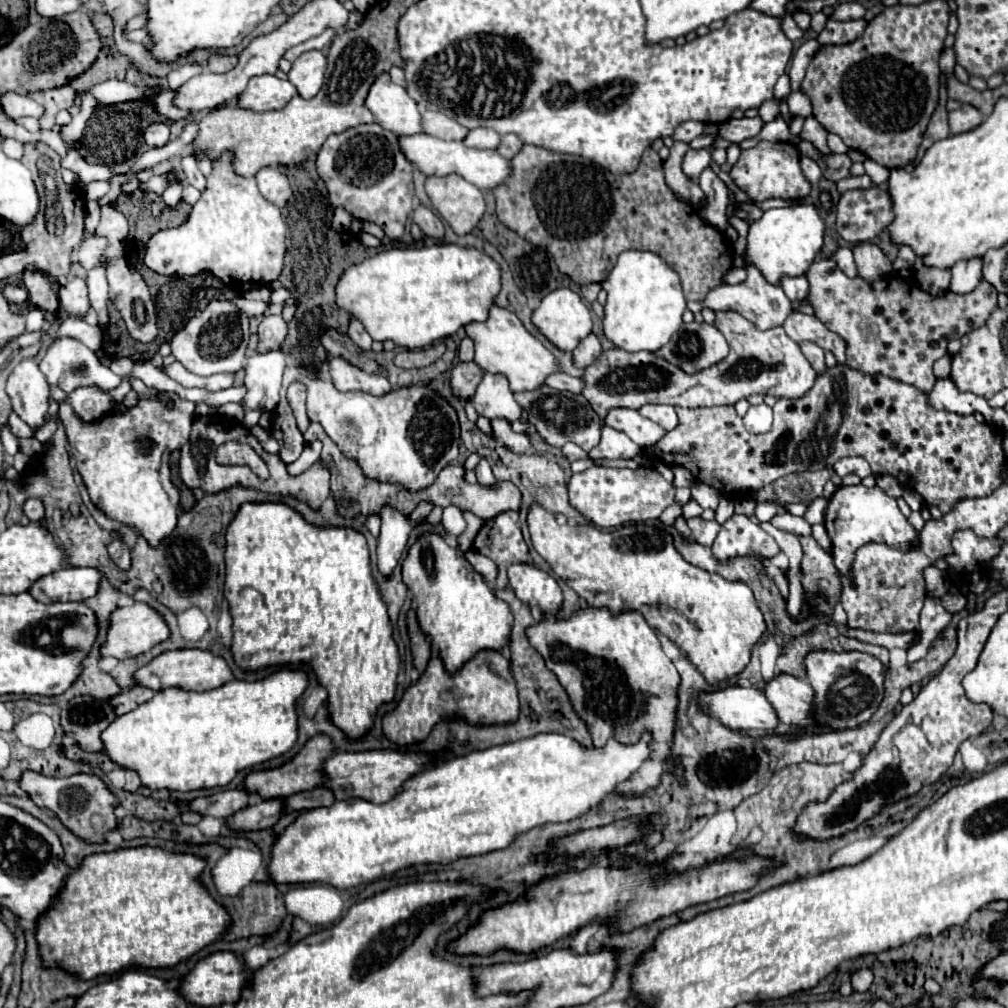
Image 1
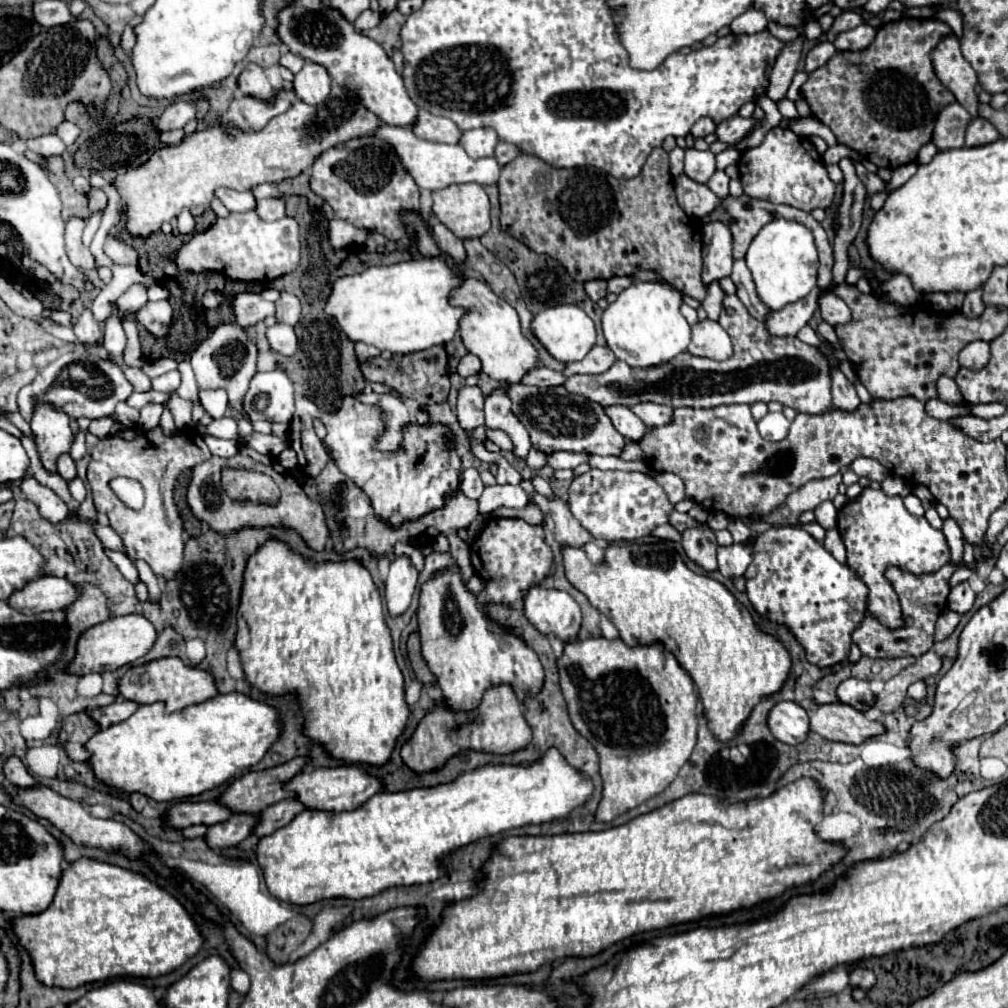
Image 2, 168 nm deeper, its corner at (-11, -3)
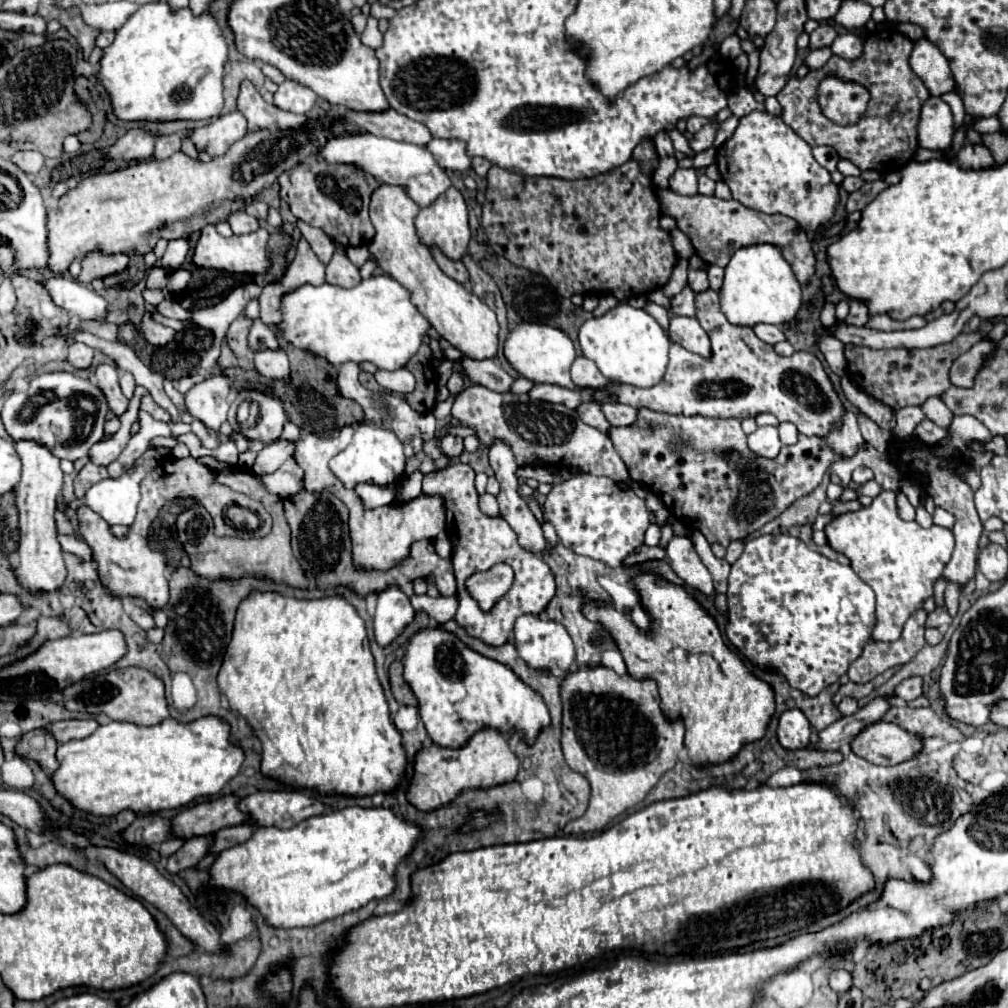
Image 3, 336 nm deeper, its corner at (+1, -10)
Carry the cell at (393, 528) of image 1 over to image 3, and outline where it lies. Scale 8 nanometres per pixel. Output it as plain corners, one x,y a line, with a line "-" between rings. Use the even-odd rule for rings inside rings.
387,587
377,599
377,611
373,617
375,641
379,647
393,643
405,627
415,619
415,609
409,603
409,597
397,587

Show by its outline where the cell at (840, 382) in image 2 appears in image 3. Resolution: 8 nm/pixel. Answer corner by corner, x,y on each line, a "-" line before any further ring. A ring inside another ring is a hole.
851,411
845,413
841,425
831,435
827,435
825,441
843,459
851,459
863,447
863,443
865,443
863,437
861,437
861,431
857,427
857,417

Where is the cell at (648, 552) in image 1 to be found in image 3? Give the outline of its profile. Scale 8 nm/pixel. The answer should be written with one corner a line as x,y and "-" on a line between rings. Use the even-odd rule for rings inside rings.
645,573
635,577
635,587
641,595
643,609
649,613
653,623
653,637
643,637
637,625
625,611
617,611
611,605
599,605
593,601
583,603
583,613
591,621
599,621
613,635
619,651
627,663
629,675
633,679
653,679
661,695
661,711
667,719
681,719
685,725
685,747
693,763
697,765
717,765
733,759
745,743
753,743
765,735
765,729
775,713
773,689
751,675
745,663
723,643
717,623
705,613
705,609
679,585
667,583
665,579

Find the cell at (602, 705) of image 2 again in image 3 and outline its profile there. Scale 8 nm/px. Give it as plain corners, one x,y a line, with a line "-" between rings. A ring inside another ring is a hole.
581,667
573,673
567,673
561,685
561,699
563,699
563,733
561,745
567,765
585,775
591,785
591,799
589,807
583,817
567,823
565,835
585,835
603,831
609,821
617,815
625,813
627,809
639,805
645,795
655,787
661,775
675,767
677,755
683,749
683,723
681,719
669,721
659,709
659,691
655,681
635,681
633,677
625,675
619,677
613,669
607,667

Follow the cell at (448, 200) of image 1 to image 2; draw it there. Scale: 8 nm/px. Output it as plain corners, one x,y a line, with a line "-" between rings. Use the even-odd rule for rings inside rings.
451,184
433,192
435,216
457,238
479,238
491,228
491,204
481,184

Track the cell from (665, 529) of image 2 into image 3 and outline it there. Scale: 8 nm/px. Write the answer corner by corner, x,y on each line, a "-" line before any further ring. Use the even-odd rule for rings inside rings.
641,545
633,555
629,555
625,559
625,565
627,567
633,567
637,563
645,563
645,561
653,561
653,559
665,559
665,551
659,549
659,547
647,547
647,545

